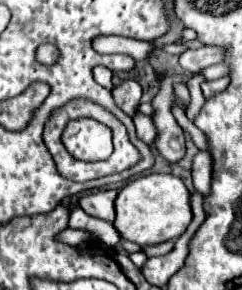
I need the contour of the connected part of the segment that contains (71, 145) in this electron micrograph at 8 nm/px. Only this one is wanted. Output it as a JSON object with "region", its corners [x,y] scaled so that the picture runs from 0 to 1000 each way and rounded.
{"region":[[[331,410],[273,431],[256,466],[273,514],[339,555],[438,548],[463,528],[463,459],[388,410]]]}

